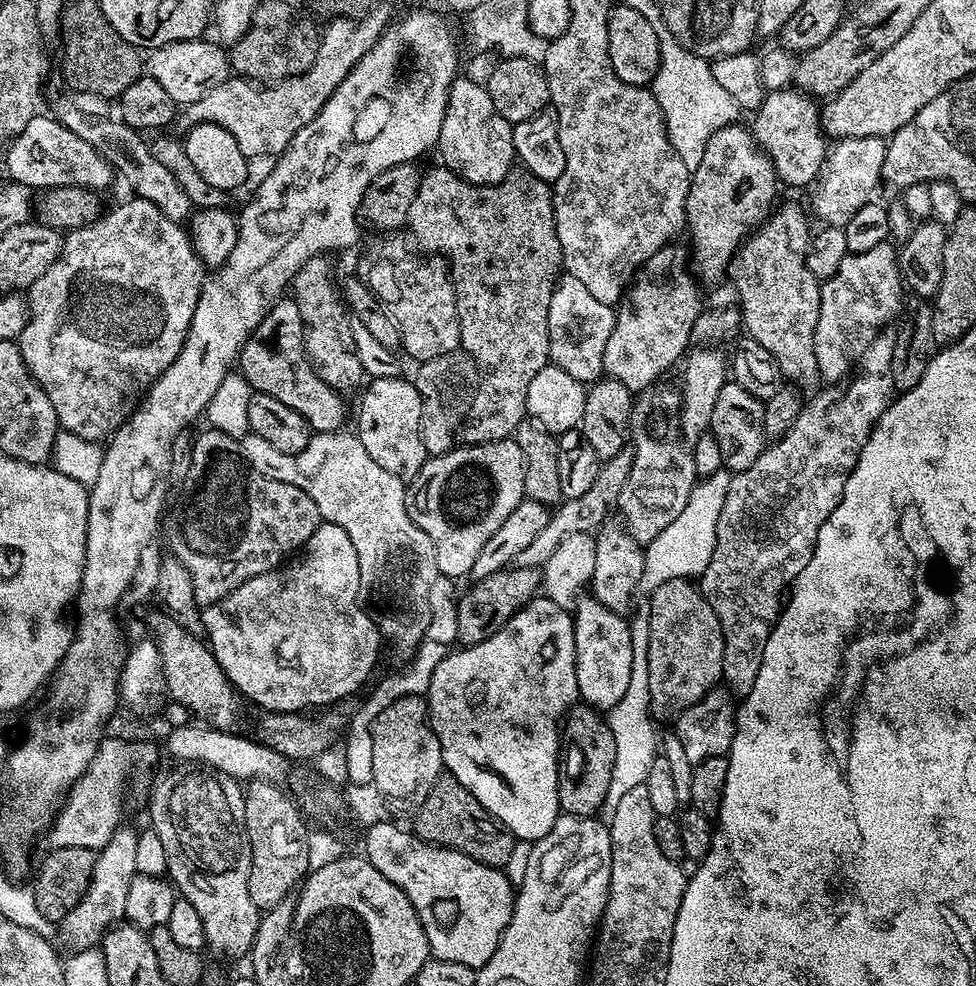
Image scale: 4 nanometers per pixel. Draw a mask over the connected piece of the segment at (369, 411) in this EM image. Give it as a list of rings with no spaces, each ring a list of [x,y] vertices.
[[[378,377],[369,379],[363,389],[364,397],[360,400],[360,413],[356,416],[356,428],[362,446],[366,446],[366,454],[382,466],[382,470],[390,470],[399,480],[410,482],[422,470],[429,458],[426,446],[422,442],[420,423],[422,422],[422,398],[418,394],[415,383],[411,379],[396,377]]]

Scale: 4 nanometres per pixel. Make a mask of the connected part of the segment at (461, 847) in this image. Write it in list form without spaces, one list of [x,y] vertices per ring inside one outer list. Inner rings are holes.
[[[447,774],[439,776],[430,794],[426,794],[426,802],[422,802],[422,806],[414,813],[415,820],[415,835],[439,848],[453,848],[491,868],[504,870],[513,863],[510,852],[518,845],[516,837],[503,824],[492,819],[478,798],[474,798],[474,794],[470,794],[470,790],[466,790],[458,778]]]

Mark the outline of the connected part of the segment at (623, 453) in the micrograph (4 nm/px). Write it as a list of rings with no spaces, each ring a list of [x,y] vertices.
[[[626,446],[622,450],[618,450],[618,454],[614,454],[614,458],[603,461],[598,470],[598,478],[594,478],[590,490],[586,490],[586,494],[578,494],[578,498],[564,500],[549,515],[546,527],[538,534],[538,538],[534,538],[534,542],[530,542],[530,546],[526,546],[526,550],[522,550],[522,554],[518,554],[515,563],[522,568],[540,568],[548,561],[550,554],[554,554],[554,550],[558,550],[558,542],[562,542],[562,538],[570,538],[570,534],[582,534],[583,532],[595,533],[600,525],[609,519],[608,511],[611,508],[613,511],[617,507],[622,490],[626,486],[626,478],[630,478],[630,466],[633,458],[634,448]]]

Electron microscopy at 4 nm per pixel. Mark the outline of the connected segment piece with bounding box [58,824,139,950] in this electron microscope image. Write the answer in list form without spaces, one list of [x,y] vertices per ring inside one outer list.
[[[127,824],[121,825],[111,835],[104,848],[96,855],[94,874],[91,876],[90,886],[86,894],[79,900],[78,905],[66,914],[66,918],[59,921],[60,936],[70,950],[97,947],[105,933],[125,914],[126,899],[130,892],[130,884],[137,873],[135,865],[135,847],[139,833]]]

